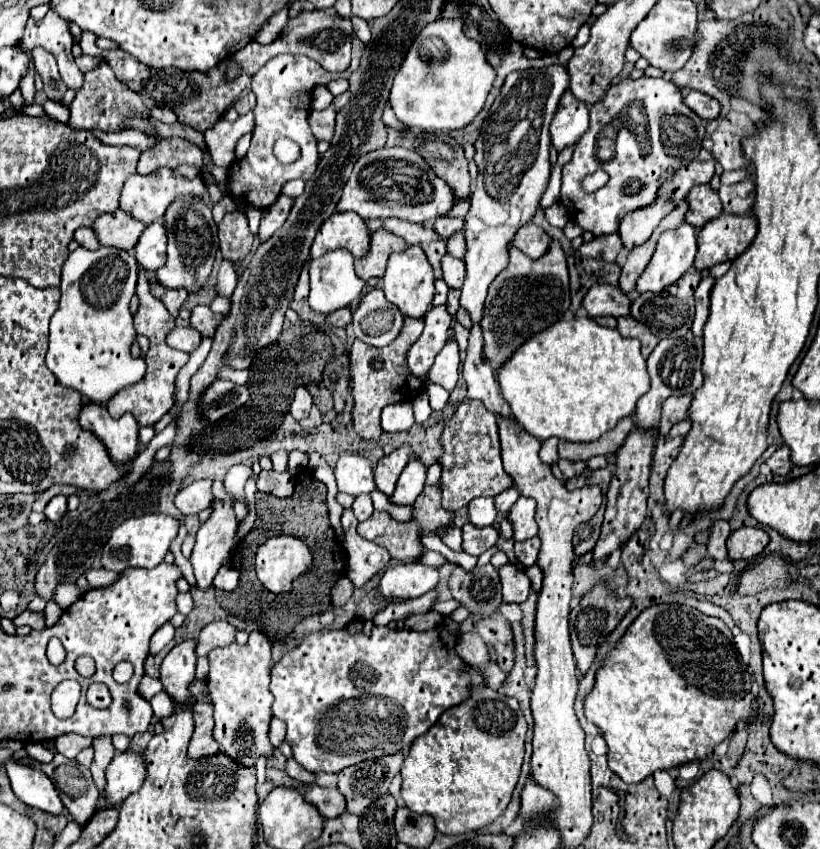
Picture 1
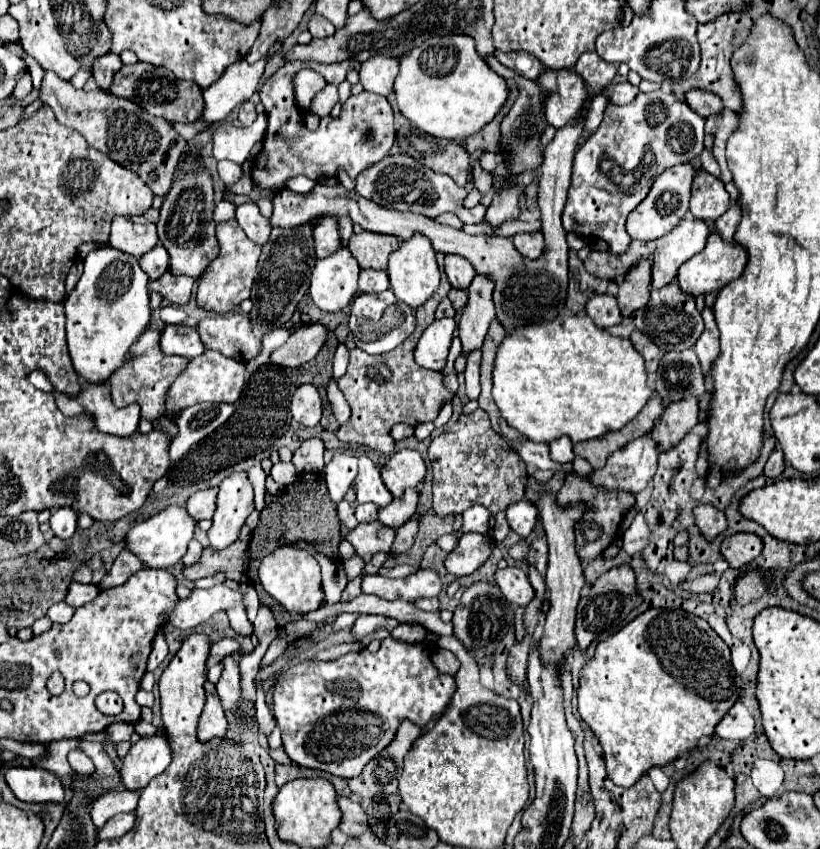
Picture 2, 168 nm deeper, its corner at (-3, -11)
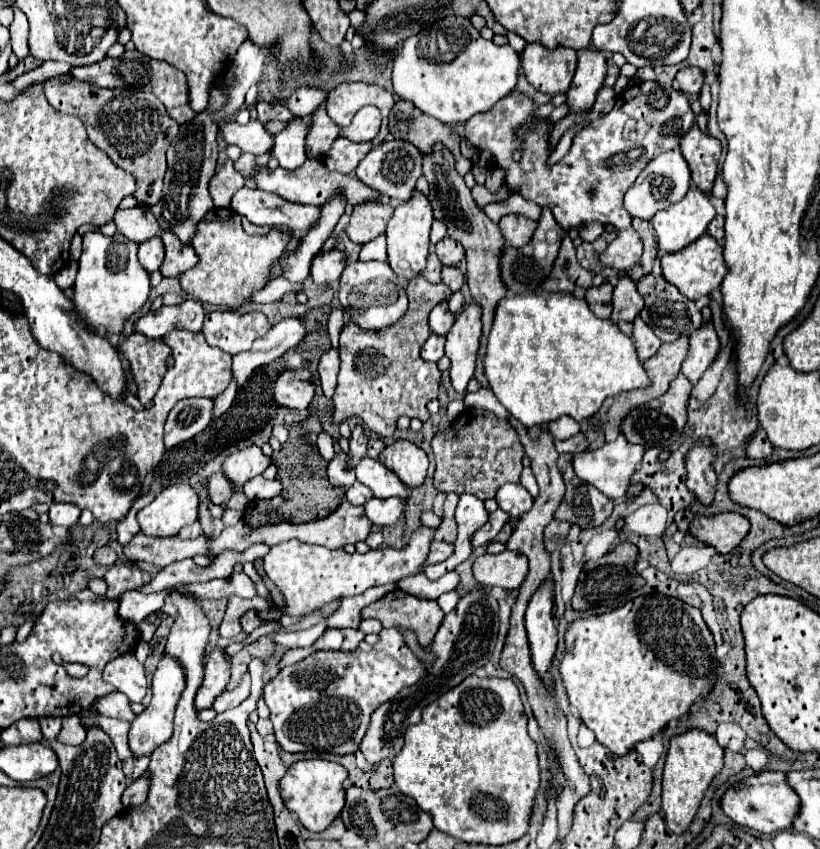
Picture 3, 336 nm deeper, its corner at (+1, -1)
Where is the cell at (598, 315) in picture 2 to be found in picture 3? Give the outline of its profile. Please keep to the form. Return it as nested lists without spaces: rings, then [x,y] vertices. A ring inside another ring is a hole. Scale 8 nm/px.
[[[603,283],[601,287],[591,287],[585,293],[585,299],[589,303],[589,309],[601,317],[601,319],[609,319],[611,317],[611,295],[613,295],[613,285],[611,283]]]

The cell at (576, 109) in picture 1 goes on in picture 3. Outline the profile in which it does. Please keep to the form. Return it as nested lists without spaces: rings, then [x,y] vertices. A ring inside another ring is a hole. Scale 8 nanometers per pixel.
[[[527,45],[521,55],[521,67],[527,81],[541,93],[567,93],[575,75],[577,53],[573,49],[543,49],[543,45]]]

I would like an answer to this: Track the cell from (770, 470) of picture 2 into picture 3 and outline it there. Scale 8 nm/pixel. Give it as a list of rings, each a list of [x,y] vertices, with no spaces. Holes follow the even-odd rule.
[[[759,429],[759,433],[755,433],[753,441],[747,445],[747,455],[753,457],[753,459],[759,459],[763,463],[767,463],[769,457],[771,457],[771,453],[773,453],[773,445],[771,445],[769,437],[767,437],[767,433],[763,429]]]

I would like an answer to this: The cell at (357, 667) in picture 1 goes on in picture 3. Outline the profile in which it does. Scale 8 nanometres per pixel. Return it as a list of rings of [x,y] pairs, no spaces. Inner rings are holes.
[[[383,629],[375,645],[363,641],[353,651],[317,651],[305,657],[303,661],[281,669],[277,677],[265,685],[263,699],[271,711],[271,723],[275,727],[275,737],[281,749],[289,753],[317,751],[317,753],[351,755],[357,751],[357,745],[367,733],[373,711],[379,705],[391,701],[399,693],[399,689],[419,683],[425,675],[427,675],[425,665],[405,645],[399,631]]]

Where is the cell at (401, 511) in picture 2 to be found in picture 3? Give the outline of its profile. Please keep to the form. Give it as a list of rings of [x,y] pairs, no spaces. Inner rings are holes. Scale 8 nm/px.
[[[373,497],[371,501],[367,501],[365,505],[365,515],[369,517],[369,521],[373,525],[385,527],[385,525],[393,525],[405,511],[407,501],[401,497],[389,497],[389,499],[377,499]]]

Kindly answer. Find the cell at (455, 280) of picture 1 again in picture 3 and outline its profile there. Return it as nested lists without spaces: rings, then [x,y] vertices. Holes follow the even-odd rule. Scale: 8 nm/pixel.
[[[451,237],[441,239],[435,247],[437,247],[437,257],[439,257],[439,261],[441,261],[443,265],[457,267],[459,261],[463,261],[463,257],[465,257],[463,245],[459,245],[459,243],[457,243],[455,239],[451,239]]]

